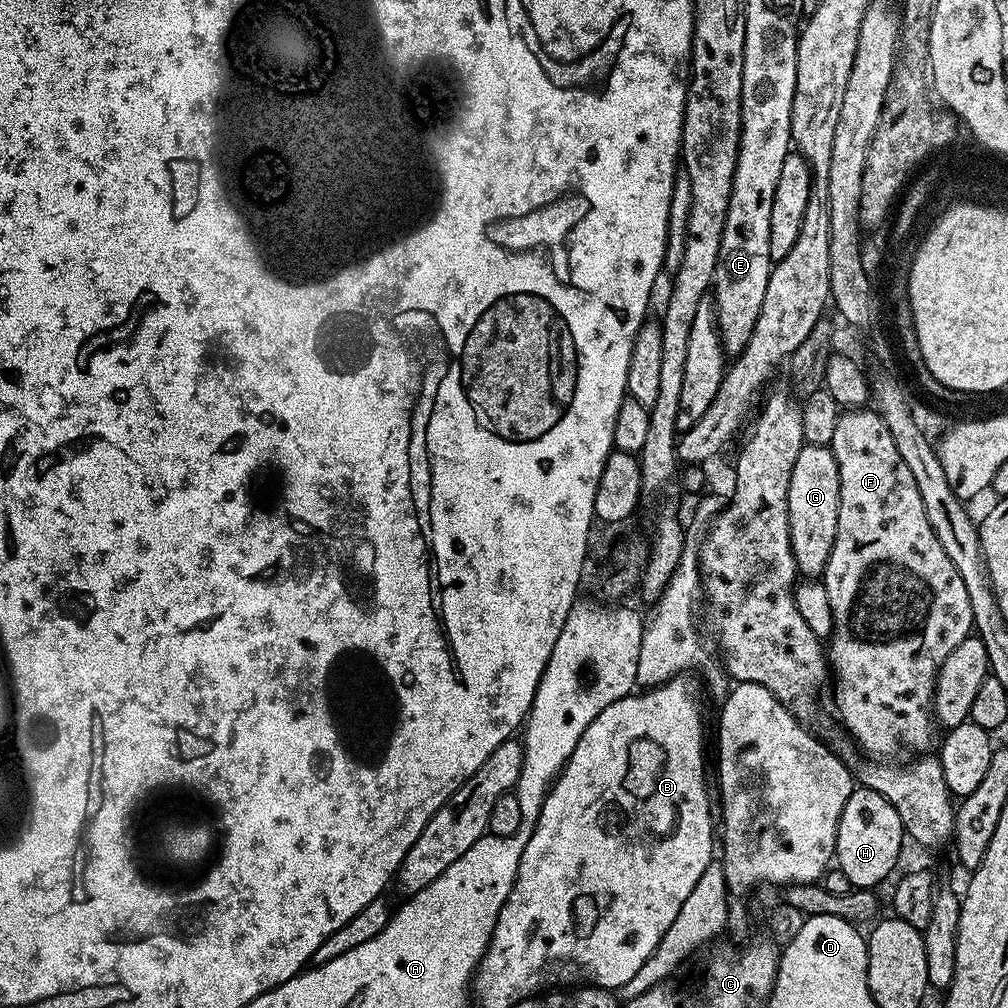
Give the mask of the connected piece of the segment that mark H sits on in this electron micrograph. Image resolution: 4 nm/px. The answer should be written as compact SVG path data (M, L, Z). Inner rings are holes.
M861 786L853 787L840 815L836 831L835 863L850 878L853 889L875 889L896 868L900 847L906 843L902 820L894 805L880 793Z

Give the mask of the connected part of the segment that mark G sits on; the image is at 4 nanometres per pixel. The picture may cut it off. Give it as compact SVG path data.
M805 444L802 450L798 450L788 491L790 546L796 571L801 577L823 577L830 550L834 546L834 534L838 530L839 501L838 462L831 447Z

